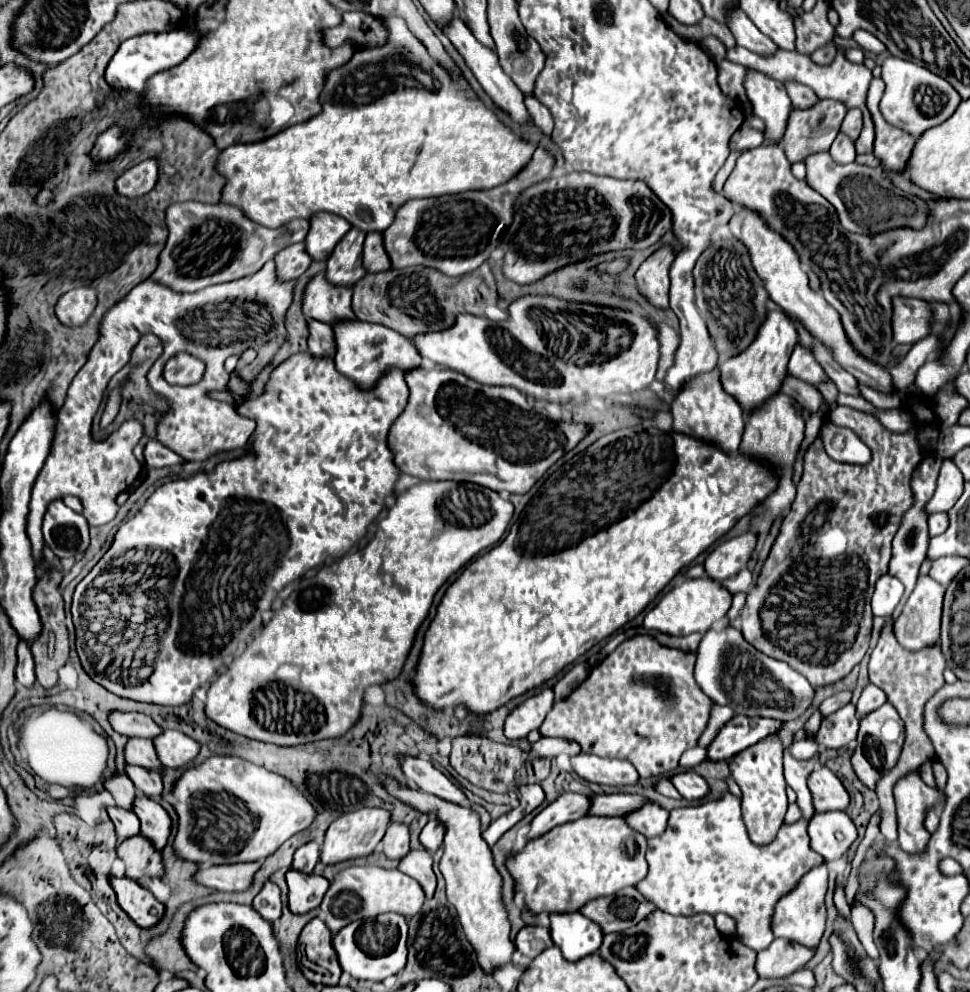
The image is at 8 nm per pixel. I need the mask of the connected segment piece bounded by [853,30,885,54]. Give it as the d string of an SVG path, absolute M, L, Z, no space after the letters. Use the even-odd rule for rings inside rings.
M857 30L855 36L853 36L853 40L855 40L863 50L869 50L869 52L875 52L875 54L885 52L885 44L879 42L879 40L877 40L873 34L869 34L869 32Z

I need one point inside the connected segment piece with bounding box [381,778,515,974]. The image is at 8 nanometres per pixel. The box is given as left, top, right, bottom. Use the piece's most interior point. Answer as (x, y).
(474, 886)

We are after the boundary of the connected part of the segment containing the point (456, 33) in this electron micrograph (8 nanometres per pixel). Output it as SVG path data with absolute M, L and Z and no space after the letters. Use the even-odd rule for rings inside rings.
M455 16L455 20L449 24L449 28L447 28L445 34L447 34L447 38L453 42L453 46L457 48L457 52L465 58L465 64L471 68L471 72L475 74L475 78L479 80L479 84L483 86L483 90L491 96L491 100L493 100L501 110L505 110L505 112L511 116L513 122L523 124L523 126L529 124L529 122L531 122L531 116L529 116L527 106L525 106L525 96L523 96L521 90L515 86L515 82L501 70L495 52L489 50L489 48L485 48L485 46L481 46L481 44L475 40L475 36L471 34L471 30L459 20L459 16Z

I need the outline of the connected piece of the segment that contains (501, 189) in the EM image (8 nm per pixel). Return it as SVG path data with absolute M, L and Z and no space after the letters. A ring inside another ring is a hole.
M537 148L529 164L523 170L519 170L519 174L515 174L511 180L495 188L469 190L461 194L405 202L397 210L395 222L383 232L383 236L379 232L367 234L363 248L363 266L367 268L367 272L383 272L391 268L391 264L393 268L427 266L451 278L477 270L489 258L489 254L501 244L503 232L507 224L511 224L513 220L513 206L517 196L533 184L541 182L545 176L549 176L549 172L553 170L553 162L555 160L547 150ZM397 232L403 232L399 240Z

